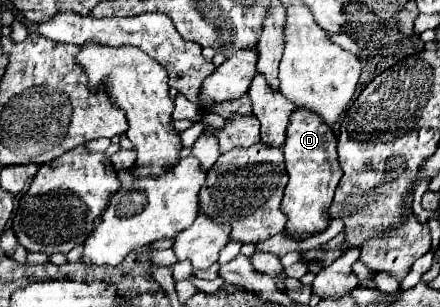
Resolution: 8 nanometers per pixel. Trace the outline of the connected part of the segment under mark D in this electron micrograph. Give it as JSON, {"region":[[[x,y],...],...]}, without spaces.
{"region":[[[296,108],[290,116],[284,144],[286,172],[290,176],[282,198],[282,212],[288,222],[284,232],[288,236],[314,236],[328,228],[330,224],[330,204],[334,200],[334,190],[342,178],[342,168],[336,156],[336,136],[314,112]]]}

